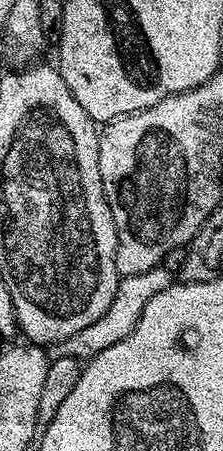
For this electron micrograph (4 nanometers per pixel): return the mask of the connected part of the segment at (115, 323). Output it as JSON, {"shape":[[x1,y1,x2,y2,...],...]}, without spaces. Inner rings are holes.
{"shape":[[163,265,153,267,149,271,141,271,141,275,129,275,119,278,119,286,113,295,113,303,105,307,105,315,101,319,93,319,85,331,77,331,77,335,69,335,69,339,58,341,50,346,49,353,52,358,78,357,80,362,86,363,91,358,101,355,105,347,113,347,113,343,121,343,137,327,137,319,141,319,141,311,145,311,145,303,153,299,153,295,161,295,173,283,173,273,166,270]]}

